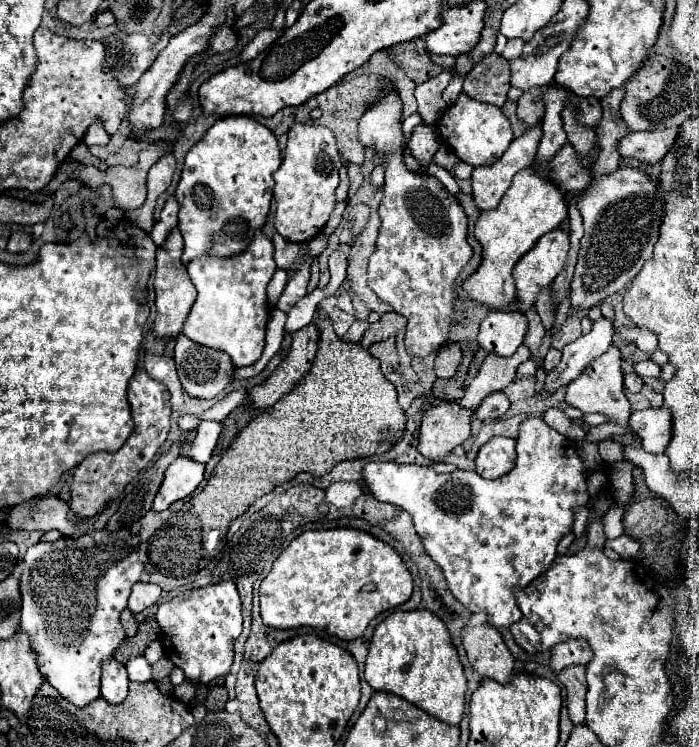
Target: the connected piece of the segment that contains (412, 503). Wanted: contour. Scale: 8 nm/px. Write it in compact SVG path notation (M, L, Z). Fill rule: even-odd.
M528 417L526 421L522 421L520 425L520 435L516 439L516 451L518 451L518 459L516 459L516 465L510 473L506 473L504 477L498 477L494 481L488 481L488 479L482 479L476 471L460 471L456 469L454 473L446 473L446 475L438 475L432 467L428 465L398 465L398 463L378 463L378 461L370 461L364 465L362 469L362 481L366 485L366 489L378 499L378 501L384 501L384 503L392 503L396 507L402 507L404 511L408 511L412 515L412 521L414 521L414 527L416 527L416 533L420 535L428 555L442 567L444 571L444 577L448 581L448 587L452 591L452 595L466 607L470 609L472 613L484 613L486 615L486 621L494 627L510 627L512 623L520 621L522 613L516 605L516 597L514 597L514 589L524 589L530 585L530 581L534 581L538 575L546 573L546 569L550 569L554 557L556 557L556 545L560 543L560 539L564 535L568 535L572 531L572 525L574 525L574 515L576 515L576 509L580 507L586 507L590 503L592 497L600 495L609 484L608 477L605 476L607 467L600 467L596 469L586 469L578 451L576 451L576 443L570 441L568 437L564 437L562 433L558 433L556 429L552 429L550 425L544 423L542 417Z

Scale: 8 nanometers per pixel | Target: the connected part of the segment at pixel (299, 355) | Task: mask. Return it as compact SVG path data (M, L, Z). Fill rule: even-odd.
M306 325L292 335L292 347L278 369L252 391L248 391L246 405L260 411L274 405L284 393L292 391L304 375L310 371L314 355L318 349L318 329L316 325Z

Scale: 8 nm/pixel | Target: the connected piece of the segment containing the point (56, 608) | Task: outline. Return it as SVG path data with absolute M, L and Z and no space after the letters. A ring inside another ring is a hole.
M92 529L92 531L86 531L84 535L78 535L78 537L60 537L56 541L46 541L46 543L40 541L34 547L30 547L22 557L22 575L20 575L22 605L20 605L20 627L18 627L18 631L28 635L30 649L36 653L36 665L38 665L42 677L46 679L46 683L52 685L60 693L60 697L64 697L66 701L70 701L72 705L78 705L78 707L86 707L90 701L100 697L102 663L114 655L114 651L118 649L118 645L126 637L122 623L120 623L120 613L126 607L128 597L130 597L130 593L126 593L126 537L130 537L128 529L120 529L120 531L112 531L112 533L106 533L106 529L100 529L100 531Z

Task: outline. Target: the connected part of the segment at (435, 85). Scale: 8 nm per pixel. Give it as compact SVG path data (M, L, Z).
M442 71L434 79L422 83L422 85L416 85L414 97L418 103L418 115L422 117L422 125L436 125L438 117L442 117L442 113L446 111L446 103L442 99L442 93L448 87L450 79L450 73Z

